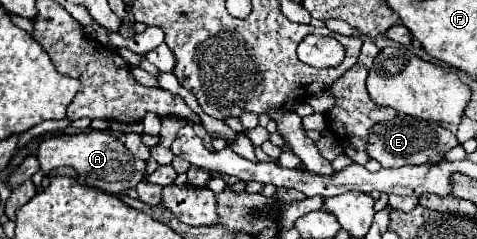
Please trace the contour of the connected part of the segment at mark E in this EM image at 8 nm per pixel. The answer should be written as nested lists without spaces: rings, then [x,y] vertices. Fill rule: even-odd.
[[[397,116],[391,122],[375,124],[371,128],[371,134],[367,140],[367,154],[385,168],[399,168],[407,164],[415,166],[423,162],[441,162],[445,152],[457,144],[459,140],[455,138],[455,134],[451,134],[447,128],[443,128],[437,122],[427,122],[411,116]]]

